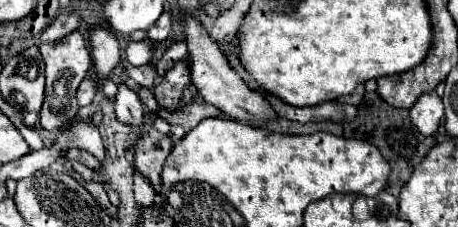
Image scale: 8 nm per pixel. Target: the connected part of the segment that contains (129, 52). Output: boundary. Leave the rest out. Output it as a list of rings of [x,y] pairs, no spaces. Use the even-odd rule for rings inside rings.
[[[140,40],[140,42],[128,42],[128,48],[126,48],[126,60],[132,64],[132,66],[144,66],[150,62],[152,54],[154,54],[154,48],[156,44],[152,46],[150,42],[146,44],[146,40]]]

